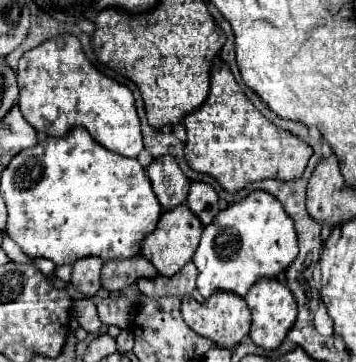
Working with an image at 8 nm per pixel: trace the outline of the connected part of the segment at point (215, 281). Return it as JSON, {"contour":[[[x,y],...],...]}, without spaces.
{"contour":[[[251,191],[245,199],[215,215],[215,219],[203,229],[199,247],[193,255],[193,263],[199,269],[199,293],[209,297],[215,289],[221,289],[243,297],[259,277],[275,277],[285,271],[295,257],[297,235],[293,219],[271,193]]]}

